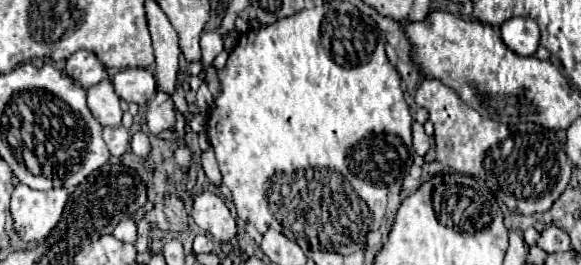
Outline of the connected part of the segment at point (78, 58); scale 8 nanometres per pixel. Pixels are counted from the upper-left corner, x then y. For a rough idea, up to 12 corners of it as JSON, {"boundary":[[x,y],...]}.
{"boundary":[[90,51],[66,59],[66,73],[84,89],[108,77]]}

